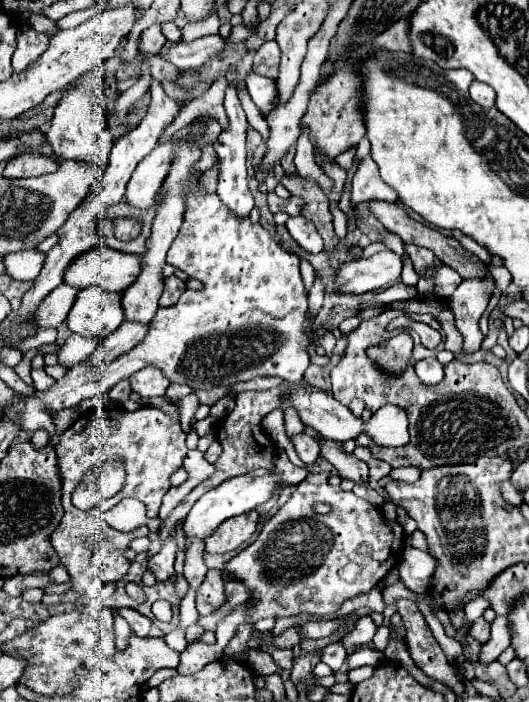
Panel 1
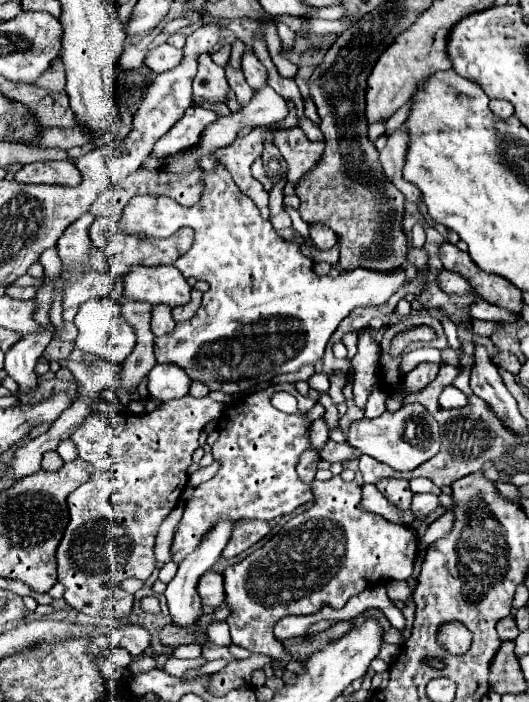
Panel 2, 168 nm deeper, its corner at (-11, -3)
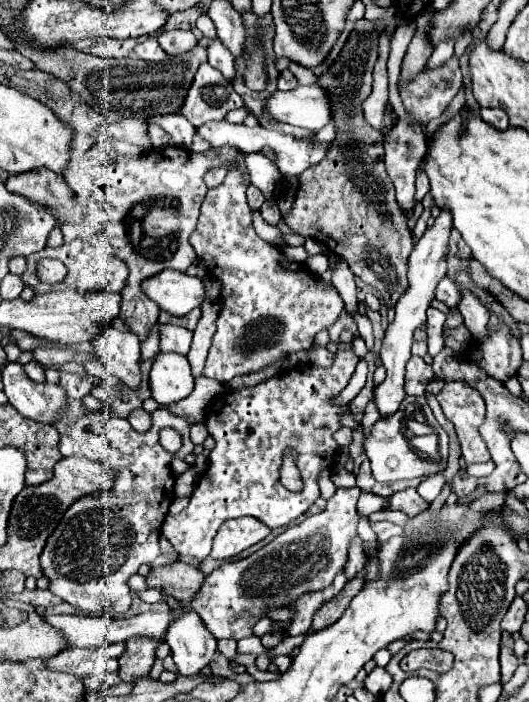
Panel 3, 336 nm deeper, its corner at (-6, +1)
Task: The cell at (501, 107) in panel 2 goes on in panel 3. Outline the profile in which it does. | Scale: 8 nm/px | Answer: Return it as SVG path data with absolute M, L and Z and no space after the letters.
M481 108L481 116L485 122L493 124L495 128L507 128L509 126L507 112L503 112L501 108Z

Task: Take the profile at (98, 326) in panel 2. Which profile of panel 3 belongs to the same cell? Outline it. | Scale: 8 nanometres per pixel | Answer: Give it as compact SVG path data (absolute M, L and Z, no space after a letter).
M101 324L101 332L91 340L95 355L104 368L131 388L141 380L139 372L139 338L133 332L121 332L111 324Z

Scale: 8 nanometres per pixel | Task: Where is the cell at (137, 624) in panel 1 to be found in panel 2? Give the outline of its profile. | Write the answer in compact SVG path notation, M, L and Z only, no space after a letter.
M128 624L128 626L120 628L118 632L110 634L108 638L110 638L112 648L120 646L120 648L128 650L130 656L134 656L134 658L142 656L148 648L148 642L150 642L148 630L144 630L142 626L136 626L136 624Z

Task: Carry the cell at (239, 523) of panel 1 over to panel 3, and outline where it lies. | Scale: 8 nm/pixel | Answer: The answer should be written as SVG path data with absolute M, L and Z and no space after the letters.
M245 516L245 518L227 520L227 524L223 524L215 536L211 556L217 560L233 558L245 548L263 540L269 532L271 530L261 520L255 520L255 518Z

